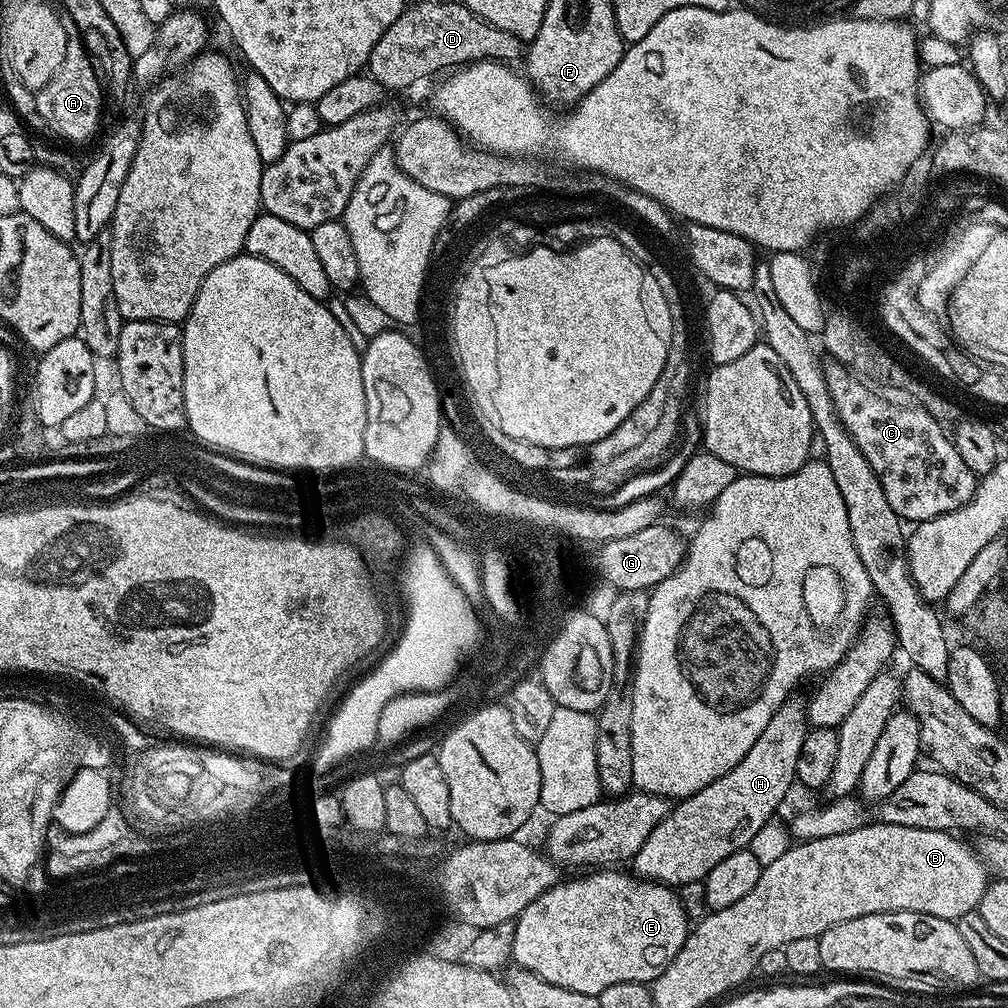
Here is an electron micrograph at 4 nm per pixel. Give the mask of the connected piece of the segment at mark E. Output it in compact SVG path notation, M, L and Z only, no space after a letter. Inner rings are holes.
M592 870L581 880L558 882L534 898L514 921L515 967L530 970L554 986L591 996L599 996L606 986L618 986L618 982L651 985L657 980L686 942L690 931L688 915L679 895L669 885L655 884L653 880L620 871L624 870Z

